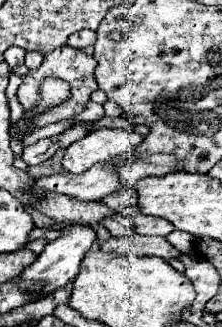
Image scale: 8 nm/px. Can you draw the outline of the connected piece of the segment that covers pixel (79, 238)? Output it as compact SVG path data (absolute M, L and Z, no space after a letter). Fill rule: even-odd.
M80 224L70 226L70 228L64 230L64 234L60 238L52 240L50 246L46 246L44 252L38 256L38 260L30 268L26 266L26 270L22 270L22 274L18 278L20 280L26 280L26 282L42 282L44 286L38 292L34 292L34 294L36 294L36 298L44 298L50 292L66 286L68 282L72 282L76 278L80 260L90 250L90 246L92 246L94 240L96 240L96 232L90 226L80 226Z

